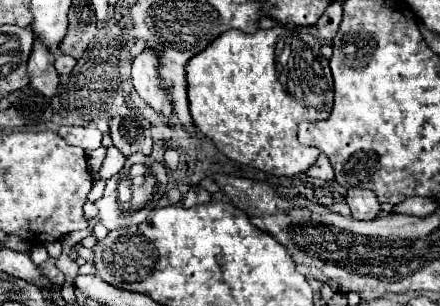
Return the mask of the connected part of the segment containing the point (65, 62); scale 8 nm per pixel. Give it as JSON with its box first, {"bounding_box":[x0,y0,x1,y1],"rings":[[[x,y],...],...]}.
{"bounding_box":[55,55,77,75],"rings":[[[57,55],[57,57],[55,57],[55,69],[57,69],[59,75],[71,73],[73,67],[75,67],[75,63],[77,63],[77,61],[75,61],[73,57],[67,57],[67,55]]]}

